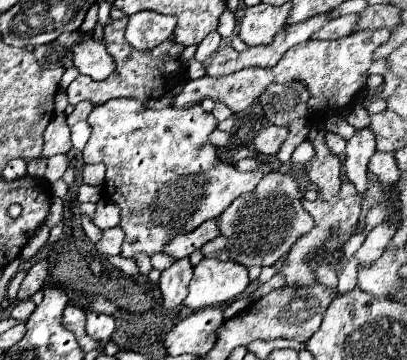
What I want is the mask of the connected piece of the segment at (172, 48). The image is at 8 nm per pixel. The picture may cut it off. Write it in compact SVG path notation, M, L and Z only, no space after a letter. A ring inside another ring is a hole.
M124 17L120 21L112 21L104 29L104 41L108 43L108 53L112 55L112 59L116 63L116 71L104 81L94 81L86 75L79 75L78 79L74 79L70 83L70 87L66 89L70 105L76 105L78 101L84 101L84 99L92 101L94 105L100 105L114 97L132 97L132 99L146 103L150 99L158 99L158 97L170 93L178 81L186 79L186 67L178 59L180 53L184 51L184 47L178 47L178 43L174 43L174 39L166 39L152 51L134 51L124 39L126 23L128 23L128 19Z

